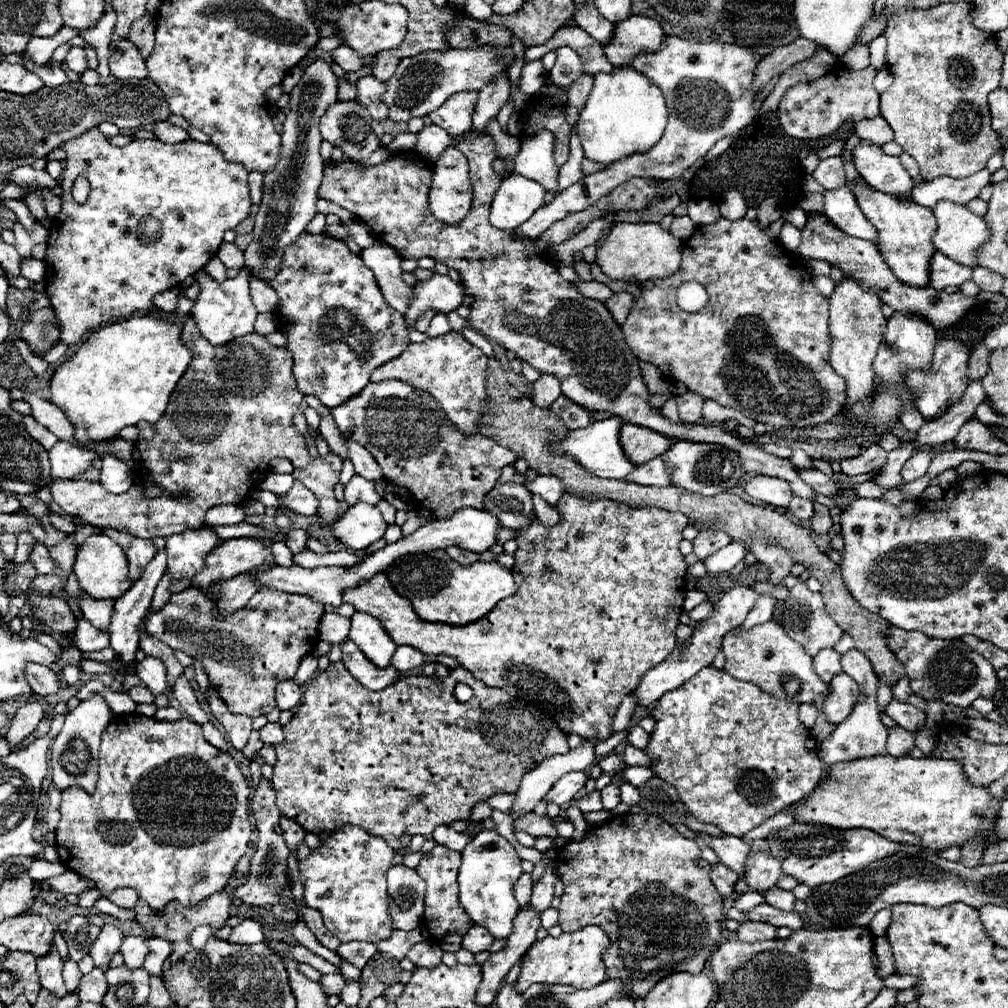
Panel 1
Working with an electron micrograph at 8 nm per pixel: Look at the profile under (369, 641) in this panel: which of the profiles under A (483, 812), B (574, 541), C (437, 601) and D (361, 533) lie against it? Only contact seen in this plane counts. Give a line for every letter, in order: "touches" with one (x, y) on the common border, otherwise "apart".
A: apart
B: touches (381, 624)
C: apart
D: apart

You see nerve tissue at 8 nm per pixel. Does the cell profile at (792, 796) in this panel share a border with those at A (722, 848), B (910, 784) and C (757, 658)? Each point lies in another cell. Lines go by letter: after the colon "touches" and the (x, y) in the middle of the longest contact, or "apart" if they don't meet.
A: touches (733, 835)
B: touches (805, 795)
C: touches (759, 688)

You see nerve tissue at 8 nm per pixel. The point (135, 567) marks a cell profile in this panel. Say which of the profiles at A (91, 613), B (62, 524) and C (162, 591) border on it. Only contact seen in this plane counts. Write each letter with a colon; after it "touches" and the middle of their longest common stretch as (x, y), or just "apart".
A: apart
B: apart
C: apart

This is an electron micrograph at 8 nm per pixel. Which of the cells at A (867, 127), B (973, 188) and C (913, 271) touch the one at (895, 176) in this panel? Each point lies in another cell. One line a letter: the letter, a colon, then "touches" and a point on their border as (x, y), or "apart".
A: touches (871, 143)
B: touches (911, 192)
C: touches (886, 193)

